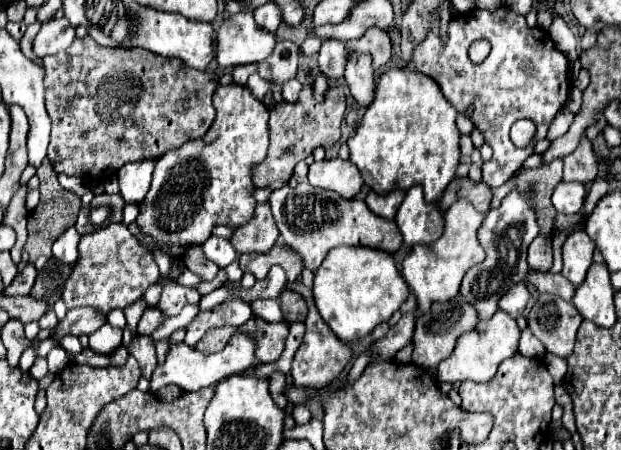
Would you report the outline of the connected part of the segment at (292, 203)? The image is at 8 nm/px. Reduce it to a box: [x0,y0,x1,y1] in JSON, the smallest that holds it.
[268,182,402,270]

